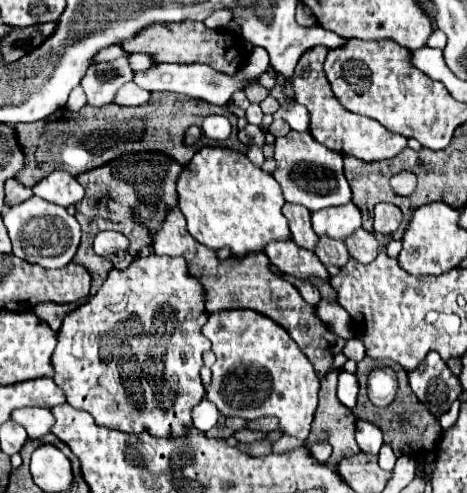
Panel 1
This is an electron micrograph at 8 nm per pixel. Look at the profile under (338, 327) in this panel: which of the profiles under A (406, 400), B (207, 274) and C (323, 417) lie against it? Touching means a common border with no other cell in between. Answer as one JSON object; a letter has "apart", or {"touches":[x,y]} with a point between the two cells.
{"A":"apart","B":{"touches":[328,325]},"C":"apart"}

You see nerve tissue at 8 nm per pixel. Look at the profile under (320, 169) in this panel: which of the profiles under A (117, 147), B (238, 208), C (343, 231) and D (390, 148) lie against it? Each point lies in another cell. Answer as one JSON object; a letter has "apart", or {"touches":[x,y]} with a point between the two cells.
{"A":"apart","B":{"touches":[280,187]},"C":{"touches":[331,206]},"D":{"touches":[323,144]}}

